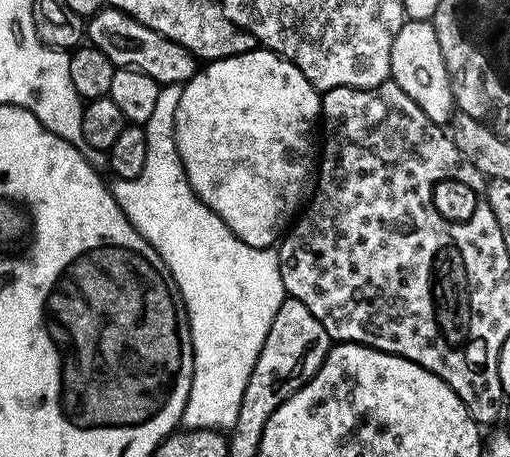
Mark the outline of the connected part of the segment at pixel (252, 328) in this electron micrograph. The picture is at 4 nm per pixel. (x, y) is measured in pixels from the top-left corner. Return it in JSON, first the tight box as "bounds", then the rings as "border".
{"bounds":[111,85,286,432],"border":[[[161,85],[158,92],[158,105],[156,105],[154,113],[150,115],[150,120],[144,126],[144,131],[146,132],[146,168],[142,168],[142,172],[136,178],[119,179],[115,183],[117,186],[113,185],[111,191],[113,196],[116,197],[116,203],[130,220],[130,224],[134,224],[136,231],[156,249],[158,256],[162,256],[162,260],[166,264],[174,284],[180,289],[180,295],[184,301],[184,311],[188,314],[188,327],[192,337],[192,379],[190,380],[190,396],[186,400],[186,408],[182,419],[183,429],[204,430],[204,424],[208,424],[208,430],[228,432],[236,425],[238,412],[242,408],[242,396],[246,392],[246,384],[250,380],[250,372],[254,372],[254,364],[262,352],[262,344],[266,340],[266,332],[270,332],[270,324],[274,324],[274,316],[278,316],[278,308],[283,304],[286,295],[282,284],[279,253],[272,248],[266,250],[254,248],[250,244],[238,240],[238,236],[234,236],[234,232],[230,232],[228,225],[194,193],[192,186],[188,183],[188,177],[184,171],[184,165],[180,159],[178,144],[176,143],[175,116],[178,112],[178,100],[182,100],[180,89],[180,86]]]}

